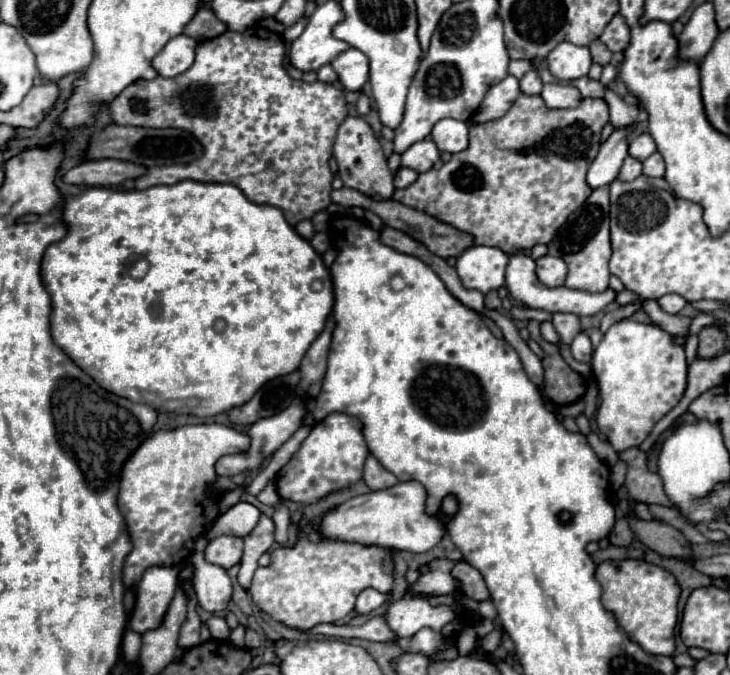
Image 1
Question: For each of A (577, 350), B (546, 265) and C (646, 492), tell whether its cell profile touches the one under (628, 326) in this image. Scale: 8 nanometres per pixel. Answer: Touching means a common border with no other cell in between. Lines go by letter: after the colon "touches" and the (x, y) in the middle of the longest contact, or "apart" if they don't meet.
A: touches (591, 356)
B: apart
C: touches (628, 449)

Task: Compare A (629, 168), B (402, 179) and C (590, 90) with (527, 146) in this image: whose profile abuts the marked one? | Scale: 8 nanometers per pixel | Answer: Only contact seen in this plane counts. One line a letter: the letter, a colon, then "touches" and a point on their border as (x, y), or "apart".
A: apart
B: touches (409, 185)
C: touches (593, 97)

